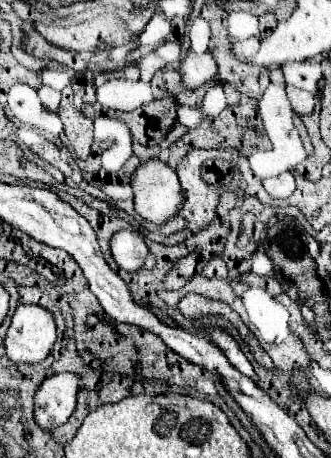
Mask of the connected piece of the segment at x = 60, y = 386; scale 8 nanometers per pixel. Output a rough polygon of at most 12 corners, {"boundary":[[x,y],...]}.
{"boundary":[[52,374],[34,394],[42,430],[62,426],[76,408],[80,378]]}

